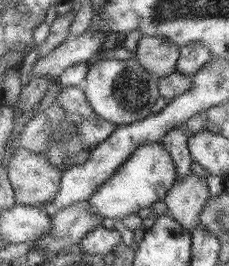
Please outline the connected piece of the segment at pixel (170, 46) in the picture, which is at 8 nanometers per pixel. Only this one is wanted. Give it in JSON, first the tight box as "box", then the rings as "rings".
{"box":[133,35,180,78],"rings":[[[142,35],[133,58],[144,71],[160,78],[176,70],[180,58],[179,47],[163,37]]]}

